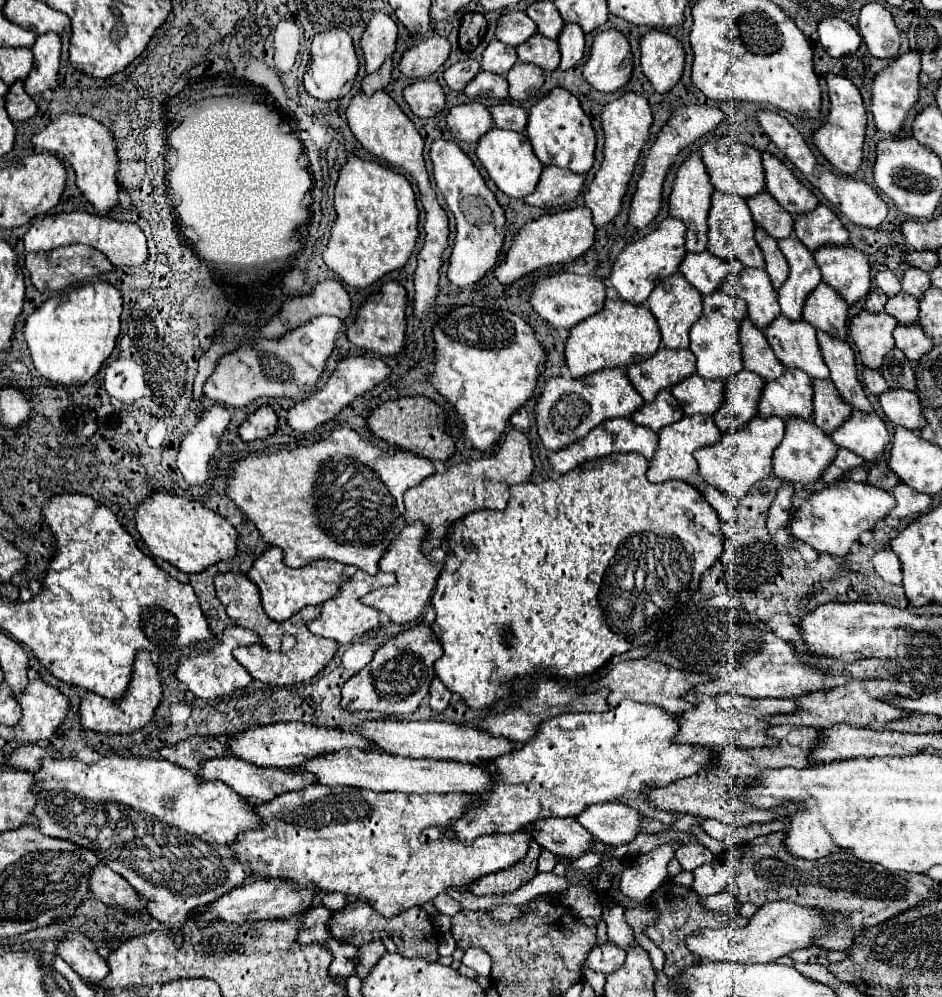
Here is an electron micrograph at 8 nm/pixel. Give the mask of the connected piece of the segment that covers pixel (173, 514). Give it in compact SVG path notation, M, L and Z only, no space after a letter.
M153 494L137 508L137 530L143 536L151 554L167 560L181 572L199 574L221 560L235 558L237 554L237 530L217 512L205 508L199 502L181 496Z

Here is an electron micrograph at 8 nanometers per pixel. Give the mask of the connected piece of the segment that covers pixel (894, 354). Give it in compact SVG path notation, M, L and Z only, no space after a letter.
M893 348L885 356L883 366L881 366L881 374L887 380L889 388L903 388L903 390L911 390L911 392L917 390L913 366L899 348Z

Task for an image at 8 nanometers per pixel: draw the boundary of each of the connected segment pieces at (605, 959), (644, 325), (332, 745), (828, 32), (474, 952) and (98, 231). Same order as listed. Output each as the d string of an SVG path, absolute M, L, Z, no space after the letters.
M603 944L595 946L587 958L587 968L593 972L611 974L615 972L625 960L625 950L621 950L617 944Z
M605 300L605 306L595 316L585 318L577 326L571 328L571 334L567 338L565 346L565 362L569 372L575 378L589 376L593 372L605 370L605 368L619 368L619 366L631 366L635 362L651 358L661 344L659 326L653 318L653 314L645 306L633 306L623 300Z
M289 722L289 724L267 724L267 726L253 726L247 732L235 734L229 742L231 754L257 764L257 766L275 766L275 768L295 768L311 758L319 758L319 754L331 754L331 750L341 748L357 748L357 750L379 750L377 746L371 746L367 738L361 738L361 734L355 734L351 730L331 730L331 728L319 728L315 724L301 724L301 722Z
M833 16L823 18L819 22L819 42L825 48L825 52L833 58L845 58L857 52L861 44L859 32L845 20Z
M467 948L461 964L473 968L483 978L491 976L491 958L483 948Z
M61 212L61 214L45 216L37 220L25 234L25 252L49 252L69 244L85 244L103 252L109 258L109 262L113 262L115 268L143 266L149 258L147 238L137 224L117 222L113 218L93 216L87 212Z

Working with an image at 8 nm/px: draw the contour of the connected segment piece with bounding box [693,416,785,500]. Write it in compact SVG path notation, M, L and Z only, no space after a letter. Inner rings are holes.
M755 416L745 428L723 434L723 440L719 440L715 446L699 448L693 452L693 456L699 464L699 474L703 478L707 478L705 480L707 484L733 496L735 500L741 500L755 482L771 476L771 470L773 470L771 456L783 440L783 430L785 430L785 422L781 418Z

